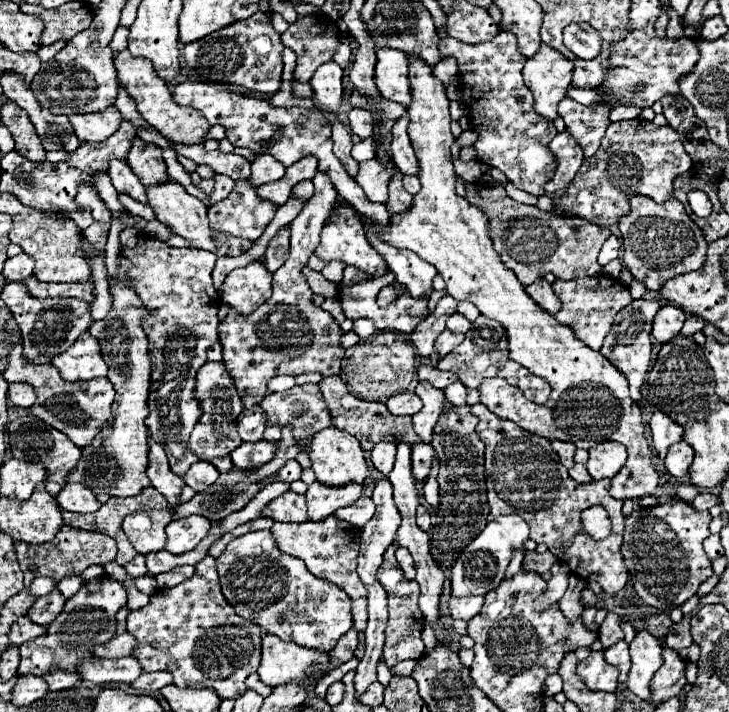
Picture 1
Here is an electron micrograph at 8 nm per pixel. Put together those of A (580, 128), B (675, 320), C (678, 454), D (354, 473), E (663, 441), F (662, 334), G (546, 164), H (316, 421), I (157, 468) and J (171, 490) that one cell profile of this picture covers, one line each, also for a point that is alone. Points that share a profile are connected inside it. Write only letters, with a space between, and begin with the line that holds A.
A
B F
C
D
E
G
H
I J

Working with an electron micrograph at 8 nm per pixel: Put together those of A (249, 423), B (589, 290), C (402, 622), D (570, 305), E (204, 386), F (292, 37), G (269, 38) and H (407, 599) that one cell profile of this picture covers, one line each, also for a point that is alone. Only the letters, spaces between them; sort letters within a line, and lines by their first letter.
A
B D
C H
E
F
G

